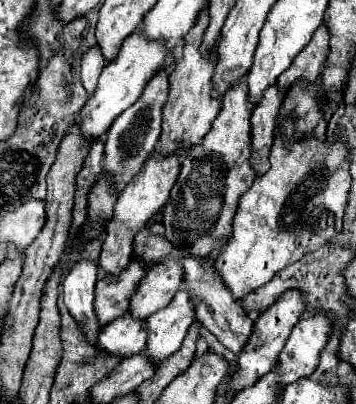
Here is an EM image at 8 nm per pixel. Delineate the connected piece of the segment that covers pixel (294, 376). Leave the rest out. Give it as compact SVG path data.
M326 314L300 318L278 356L278 366L284 370L284 386L298 382L316 370L320 350L324 348L330 330L332 318Z

